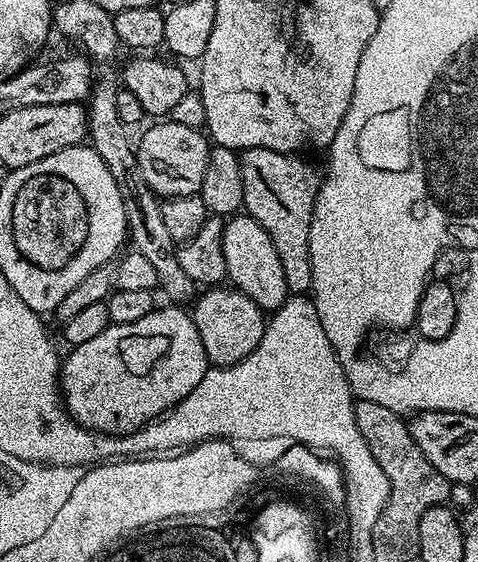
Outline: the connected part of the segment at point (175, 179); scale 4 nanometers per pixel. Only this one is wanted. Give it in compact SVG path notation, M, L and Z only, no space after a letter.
M160 119L141 135L140 141L135 142L138 167L142 171L144 181L157 198L170 197L195 197L202 187L202 179L206 176L206 163L208 162L208 150L210 141L201 130L194 127L182 127L182 123L171 119Z

